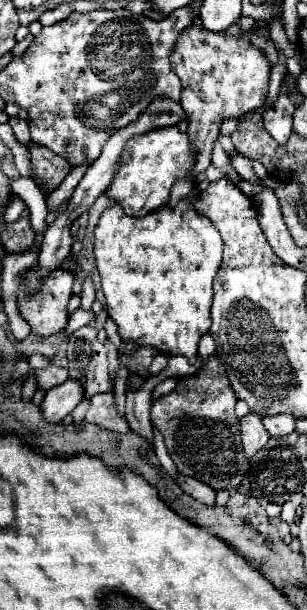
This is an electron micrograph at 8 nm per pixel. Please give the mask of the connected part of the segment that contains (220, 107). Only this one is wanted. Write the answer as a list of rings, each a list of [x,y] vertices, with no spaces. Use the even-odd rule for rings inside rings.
[[[189,25],[175,41],[175,47],[171,51],[171,67],[183,83],[181,107],[185,109],[189,121],[187,135],[191,137],[191,145],[195,145],[195,153],[199,153],[199,157],[195,159],[191,177],[187,177],[187,181],[175,181],[175,189],[171,189],[167,207],[175,207],[181,199],[191,197],[197,173],[205,171],[211,165],[211,147],[219,135],[221,123],[231,117],[259,111],[267,103],[271,63],[265,53],[251,43],[251,35],[255,35],[255,27],[239,37],[233,37]]]

